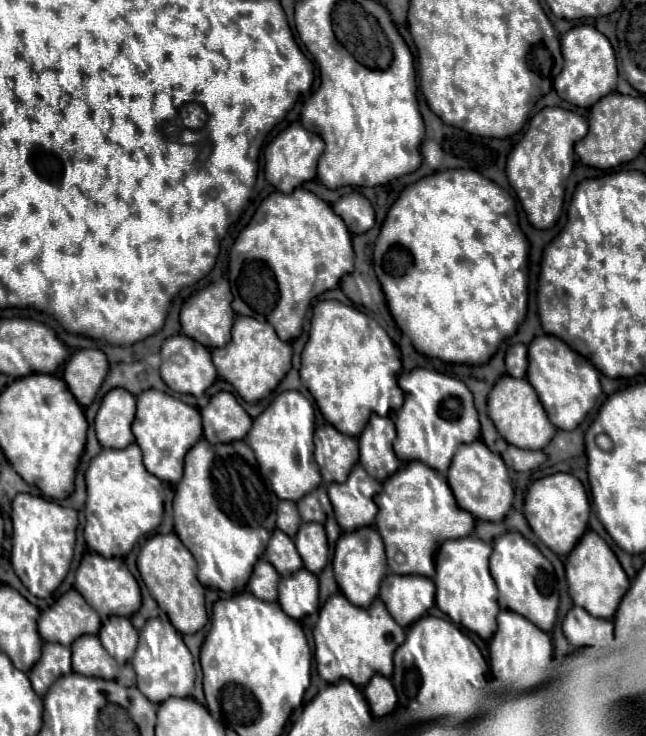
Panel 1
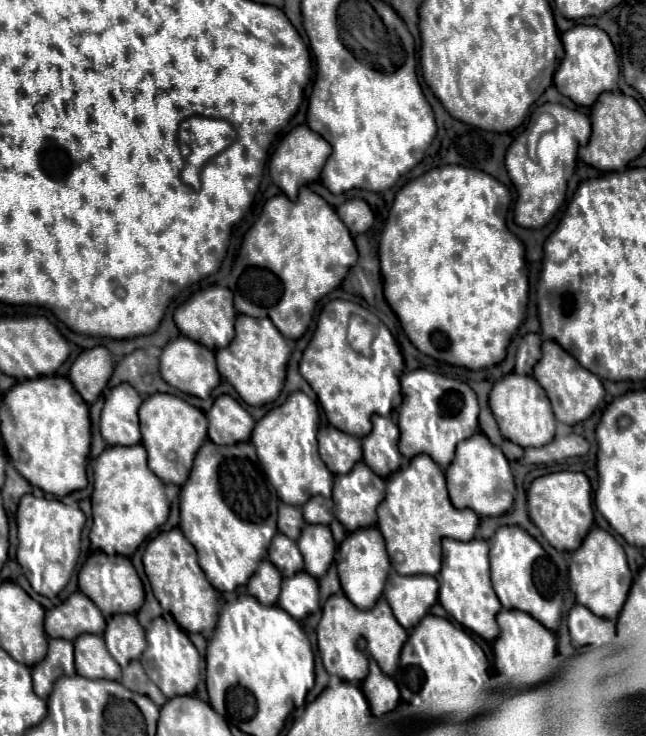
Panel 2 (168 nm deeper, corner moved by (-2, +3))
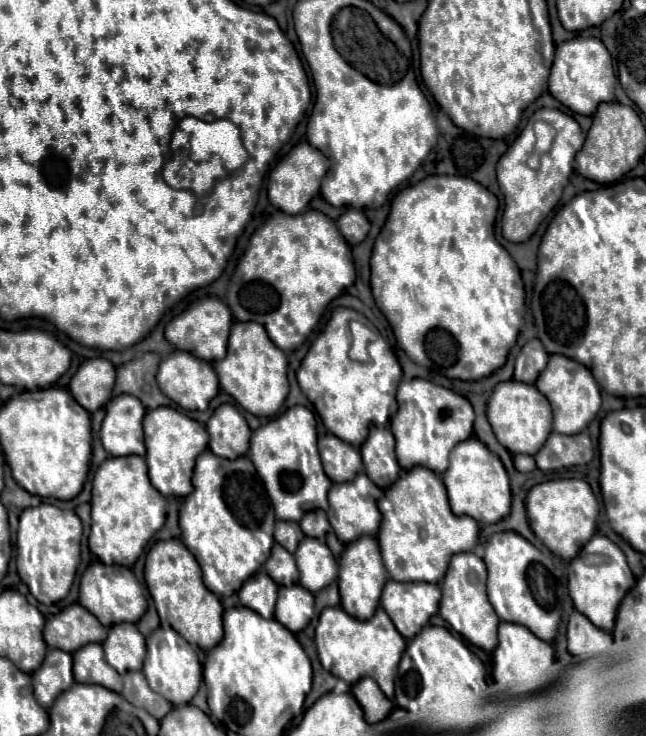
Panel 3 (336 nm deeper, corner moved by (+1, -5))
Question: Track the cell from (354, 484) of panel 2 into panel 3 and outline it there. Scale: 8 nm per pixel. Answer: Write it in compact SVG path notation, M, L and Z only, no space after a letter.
M362 471L356 475L356 479L348 483L334 483L328 491L329 509L327 517L331 527L334 527L338 539L342 543L350 543L352 539L360 535L376 535L380 525L380 511L378 511L378 499L384 495L380 487L376 487L368 475Z

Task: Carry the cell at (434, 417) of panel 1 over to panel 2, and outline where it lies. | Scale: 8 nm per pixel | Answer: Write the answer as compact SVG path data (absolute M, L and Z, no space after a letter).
M427 369L403 373L400 384L403 405L398 409L397 425L401 433L397 445L401 455L411 459L419 453L427 453L445 469L455 457L455 445L479 429L479 403L475 391L457 379L449 379Z

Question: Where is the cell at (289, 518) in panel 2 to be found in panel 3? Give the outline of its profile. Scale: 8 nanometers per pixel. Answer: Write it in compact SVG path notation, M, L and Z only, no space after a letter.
M276 521L274 539L286 551L292 551L294 553L296 547L298 547L298 543L304 539L304 533L300 531L300 525L298 523L292 523L292 521Z

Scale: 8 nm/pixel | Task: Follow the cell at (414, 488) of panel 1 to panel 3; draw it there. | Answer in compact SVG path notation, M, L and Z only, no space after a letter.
M426 467L404 471L402 477L386 489L378 507L382 513L378 543L392 579L438 583L444 577L450 557L472 551L478 541L478 523L466 515L452 515L440 475Z

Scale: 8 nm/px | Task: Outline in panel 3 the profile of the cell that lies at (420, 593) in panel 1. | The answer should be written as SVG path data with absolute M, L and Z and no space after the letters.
M388 581L382 591L380 605L392 619L394 627L404 635L404 639L412 639L432 615L438 613L440 589L432 583L400 583Z

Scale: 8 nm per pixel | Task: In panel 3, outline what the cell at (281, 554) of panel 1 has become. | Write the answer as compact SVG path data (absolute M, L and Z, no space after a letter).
M274 543L270 559L264 565L266 573L284 587L290 587L294 583L298 583L298 567L294 561L294 555L288 553L284 547L280 547L278 543Z

